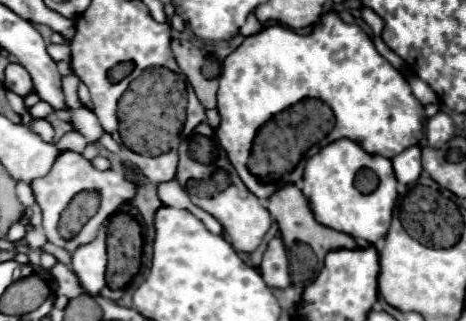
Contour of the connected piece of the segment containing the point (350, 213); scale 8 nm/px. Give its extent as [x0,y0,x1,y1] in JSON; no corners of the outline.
[301,139,397,245]

